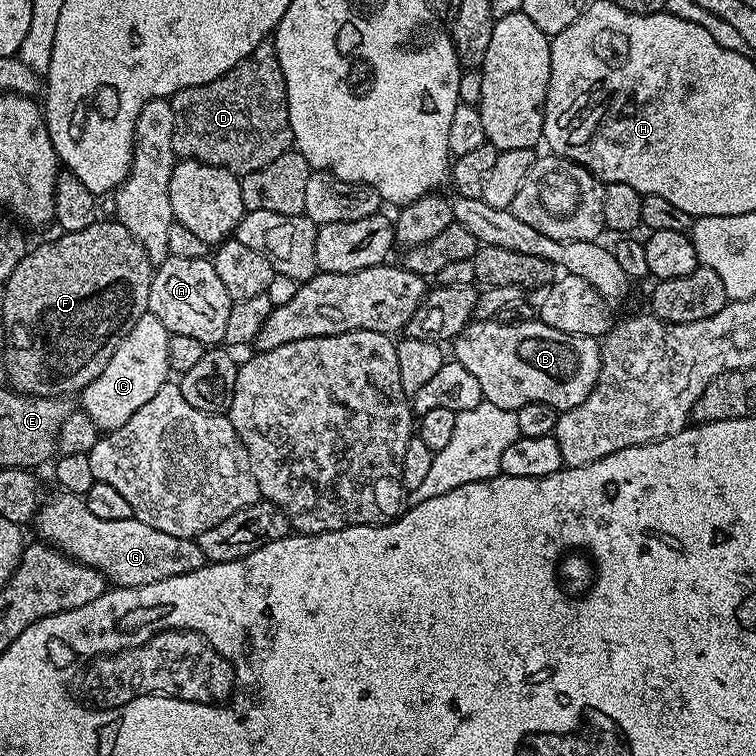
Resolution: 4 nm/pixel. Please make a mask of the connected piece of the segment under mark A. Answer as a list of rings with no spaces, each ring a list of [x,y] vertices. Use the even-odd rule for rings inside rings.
[[[169,256],[153,271],[148,310],[155,314],[158,322],[162,322],[162,326],[166,326],[168,333],[173,336],[186,334],[186,338],[198,338],[198,342],[206,346],[223,345],[226,321],[230,319],[233,303],[211,259]]]

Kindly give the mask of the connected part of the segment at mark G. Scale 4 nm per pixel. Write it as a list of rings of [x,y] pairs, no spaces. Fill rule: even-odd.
[[[64,492],[43,501],[34,517],[36,532],[43,543],[59,548],[65,556],[77,560],[79,564],[90,566],[104,575],[109,585],[118,588],[137,588],[153,584],[166,578],[185,576],[203,568],[206,561],[202,550],[193,538],[178,538],[174,534],[162,534],[146,522],[123,520],[106,522],[94,518],[84,497],[72,492]]]

